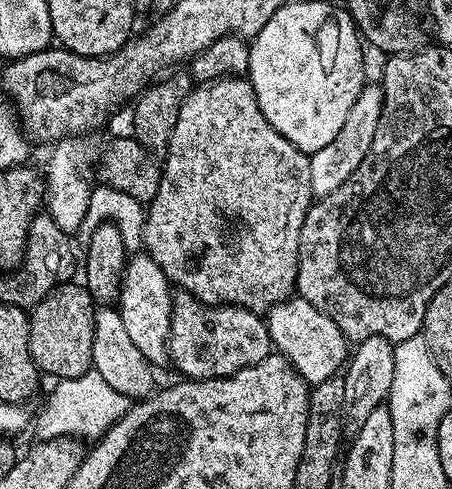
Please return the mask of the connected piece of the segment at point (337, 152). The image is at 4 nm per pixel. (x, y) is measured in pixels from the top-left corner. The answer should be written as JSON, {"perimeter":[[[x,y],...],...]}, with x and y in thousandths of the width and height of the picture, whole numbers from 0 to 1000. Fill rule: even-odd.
{"perimeter":[[[814,168],[803,186],[781,207],[781,223],[772,223],[772,239],[763,239],[763,256],[746,270],[746,280],[719,297],[719,305],[699,309],[686,319],[688,344],[684,346],[684,370],[688,372],[688,397],[697,403],[712,403],[737,395],[808,329],[808,313],[816,313],[816,297],[825,297],[825,272],[834,272],[834,247],[843,239],[847,221],[847,182],[836,168]]]}

